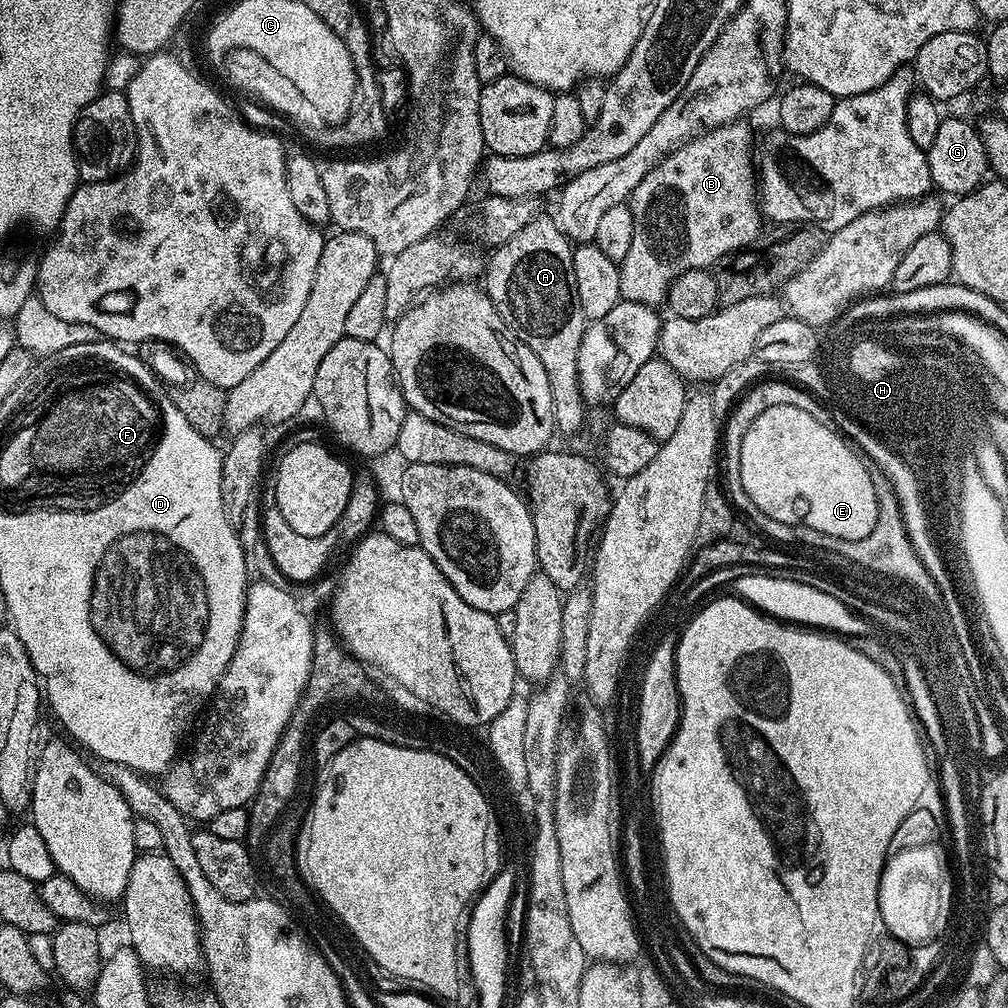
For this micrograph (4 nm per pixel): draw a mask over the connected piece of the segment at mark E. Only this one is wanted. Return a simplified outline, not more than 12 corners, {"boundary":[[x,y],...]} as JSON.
{"boundary":[[773,406],[738,481],[778,522],[837,540],[876,520],[869,465],[812,412]]}

